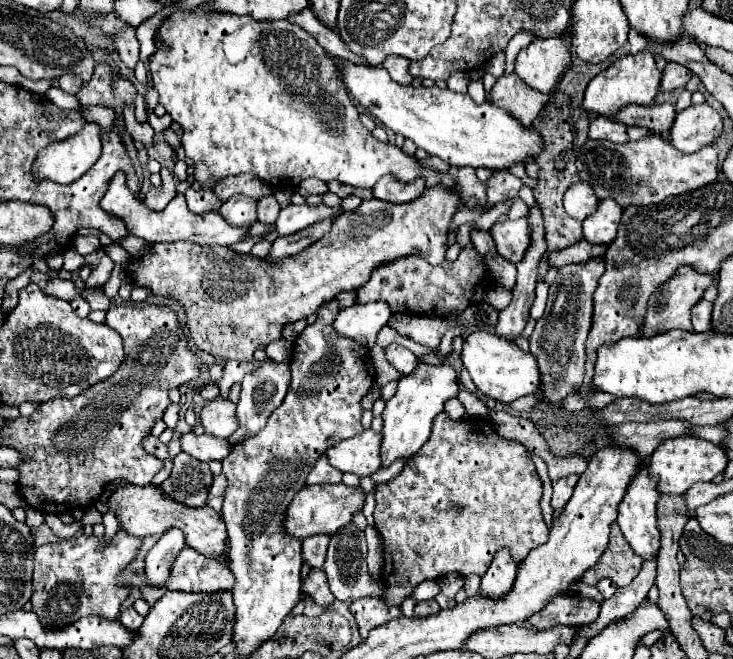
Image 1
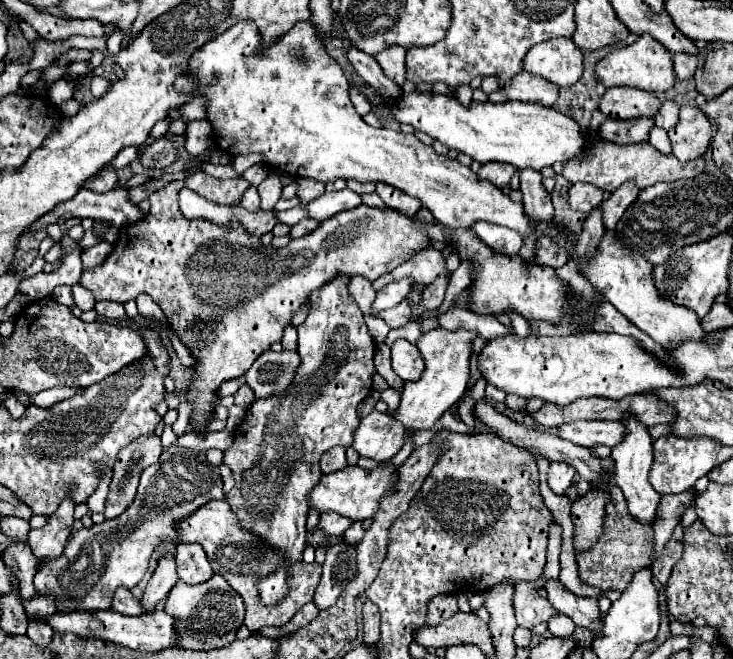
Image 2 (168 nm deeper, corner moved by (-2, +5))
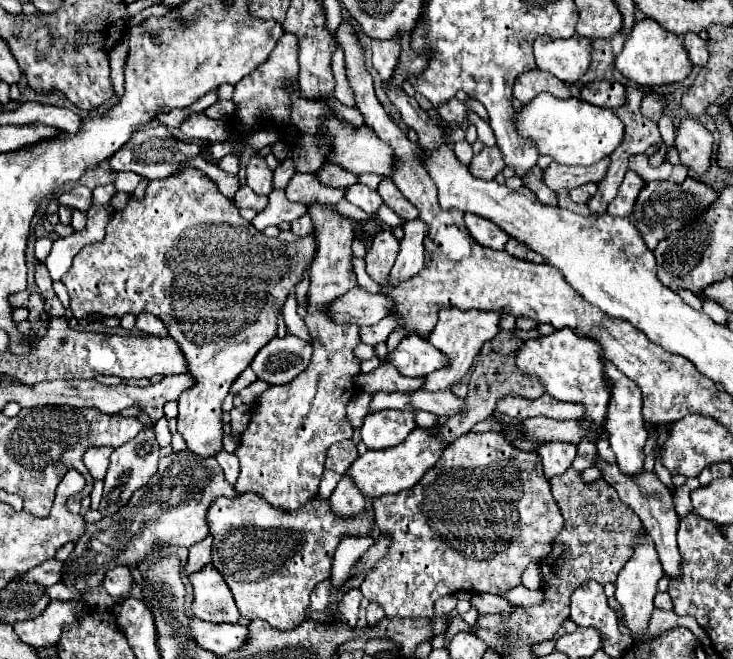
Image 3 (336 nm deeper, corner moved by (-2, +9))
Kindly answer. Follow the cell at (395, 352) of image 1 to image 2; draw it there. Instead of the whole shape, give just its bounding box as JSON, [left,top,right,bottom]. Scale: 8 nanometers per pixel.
[392,339,424,381]

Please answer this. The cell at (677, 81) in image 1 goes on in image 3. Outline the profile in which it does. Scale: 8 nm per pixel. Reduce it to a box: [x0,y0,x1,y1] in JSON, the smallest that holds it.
[682,33,708,67]

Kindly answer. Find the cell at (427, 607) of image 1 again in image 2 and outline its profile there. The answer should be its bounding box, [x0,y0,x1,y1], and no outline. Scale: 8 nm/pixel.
[426,595,458,625]

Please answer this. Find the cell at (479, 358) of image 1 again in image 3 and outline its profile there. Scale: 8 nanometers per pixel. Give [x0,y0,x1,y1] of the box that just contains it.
[516,327,612,427]

